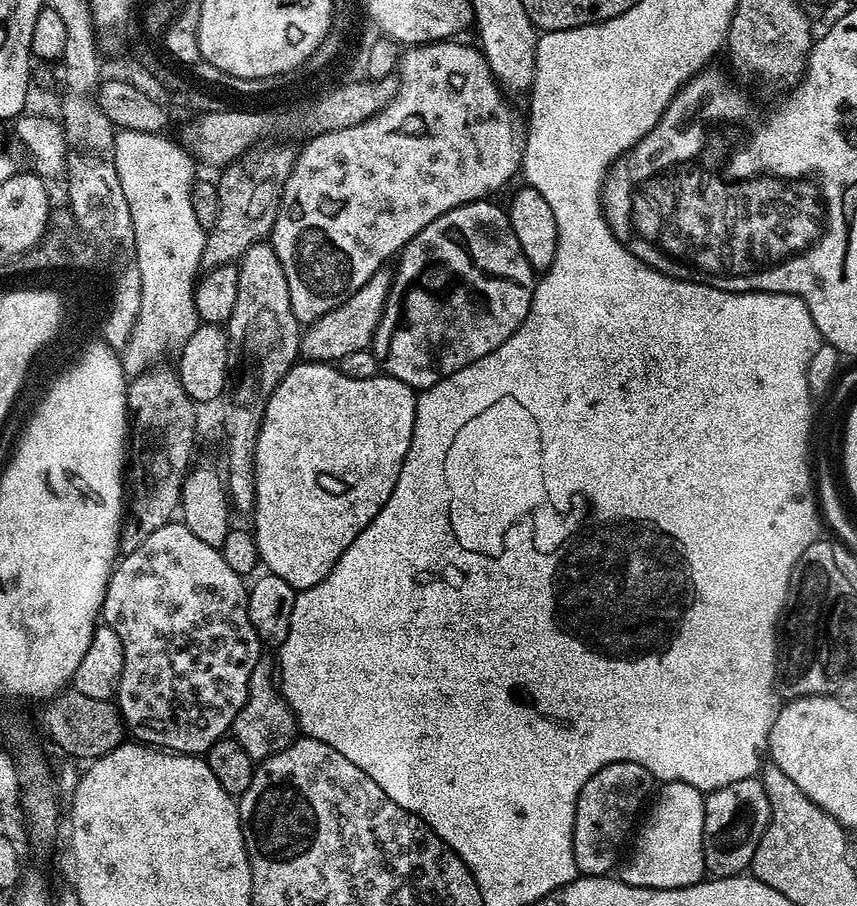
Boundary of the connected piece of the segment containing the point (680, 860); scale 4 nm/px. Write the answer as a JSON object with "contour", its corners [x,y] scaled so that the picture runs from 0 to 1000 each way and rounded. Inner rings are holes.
{"contour":[[[782,861],[769,866],[763,886],[755,893],[756,902],[754,896],[751,911],[750,905],[746,911],[747,919],[746,914],[741,919],[742,928],[741,923],[736,928],[737,942],[734,945],[732,942],[722,955],[721,969],[727,976],[746,980],[799,980],[823,970],[821,881],[823,875],[800,863]]]}

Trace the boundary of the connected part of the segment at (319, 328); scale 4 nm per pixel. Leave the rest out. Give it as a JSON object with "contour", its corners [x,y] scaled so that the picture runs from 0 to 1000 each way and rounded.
{"contour":[[[456,295],[442,296],[432,307],[432,311],[427,311],[427,316],[422,316],[422,320],[418,320],[412,327],[404,329],[404,333],[399,333],[399,338],[385,342],[376,351],[365,353],[363,358],[358,359],[350,373],[349,392],[375,400],[394,400],[399,395],[404,395],[404,391],[413,391],[413,386],[429,384],[435,379],[439,361],[443,358],[448,345],[450,329],[455,325],[457,315],[457,301]]]}

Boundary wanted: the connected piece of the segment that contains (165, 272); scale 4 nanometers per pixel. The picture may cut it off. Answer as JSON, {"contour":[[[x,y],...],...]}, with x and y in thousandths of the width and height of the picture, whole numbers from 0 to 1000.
{"contour":[[[180,146],[159,150],[159,190],[149,194],[159,203],[142,203],[152,241],[156,241],[159,288],[166,311],[161,351],[152,377],[142,389],[145,409],[149,413],[176,407],[186,393],[217,379],[235,357],[224,328],[240,264],[240,256],[231,247],[223,227],[224,204],[231,198],[230,182],[207,156],[205,160],[194,151]]]}

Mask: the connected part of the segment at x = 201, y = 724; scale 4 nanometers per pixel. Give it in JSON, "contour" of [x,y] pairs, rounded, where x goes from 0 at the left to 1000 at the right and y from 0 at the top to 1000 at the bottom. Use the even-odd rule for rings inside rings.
{"contour":[[[214,576],[190,578],[184,585],[180,585],[180,589],[175,589],[175,594],[170,594],[170,598],[166,598],[166,603],[161,603],[161,607],[148,610],[144,617],[132,626],[131,636],[126,639],[119,684],[125,692],[133,695],[133,700],[138,700],[138,704],[142,709],[145,730],[142,731],[140,752],[135,758],[133,776],[139,781],[148,811],[155,818],[188,828],[216,832],[240,832],[245,828],[245,823],[250,823],[250,819],[263,816],[267,811],[273,792],[280,787],[287,775],[292,744],[296,744],[296,735],[301,735],[301,731],[306,727],[306,720],[303,720],[306,712],[292,687],[289,677],[291,646],[287,643],[286,637],[273,634],[273,629],[268,629],[268,625],[264,620],[264,616],[259,616],[256,605],[236,598],[235,594],[231,594]]]}

